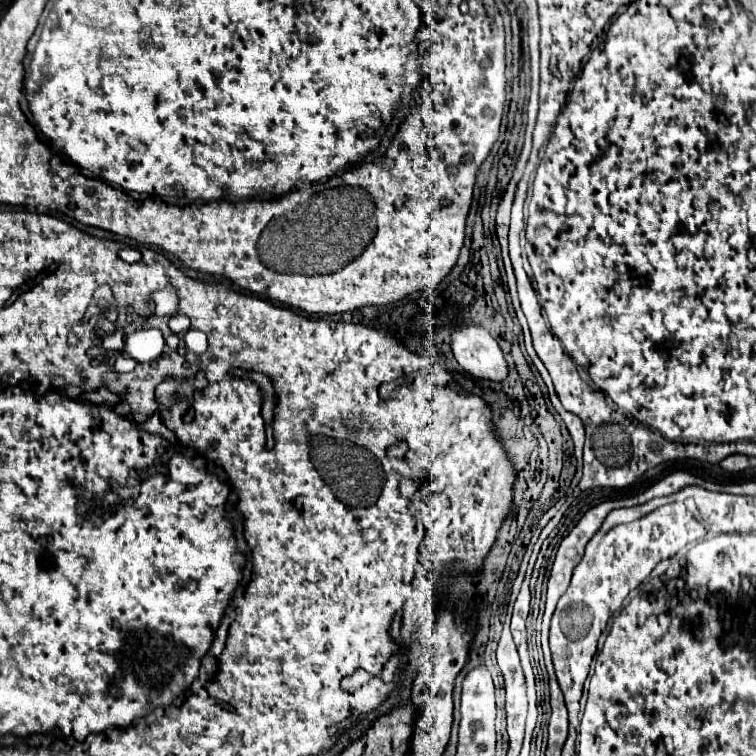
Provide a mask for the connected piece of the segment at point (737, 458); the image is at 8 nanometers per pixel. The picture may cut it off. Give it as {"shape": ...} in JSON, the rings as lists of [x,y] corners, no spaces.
{"shape":[[[729,455],[729,457],[723,459],[719,465],[721,465],[725,471],[737,473],[737,471],[743,471],[745,467],[749,467],[749,457],[745,459],[745,455]]]}

